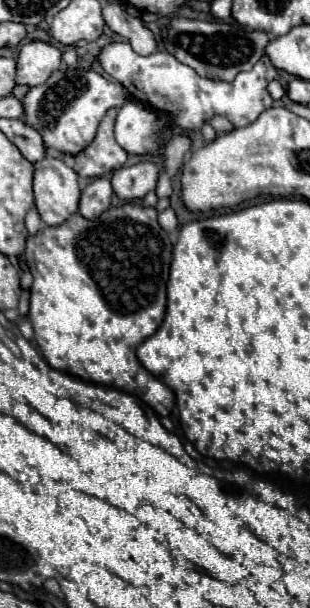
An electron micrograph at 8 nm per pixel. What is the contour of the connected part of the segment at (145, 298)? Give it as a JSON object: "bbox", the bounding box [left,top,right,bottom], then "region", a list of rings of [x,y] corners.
{"bbox":[23,203,175,415],"region":[[[139,203],[109,207],[95,221],[87,221],[81,213],[73,213],[63,225],[43,227],[35,235],[29,235],[23,253],[33,275],[29,321],[35,331],[35,341],[49,367],[87,383],[119,389],[135,399],[141,399],[159,415],[169,415],[175,405],[173,391],[143,369],[135,351],[163,321],[171,249],[173,245],[167,233],[157,223],[157,211]]]}

